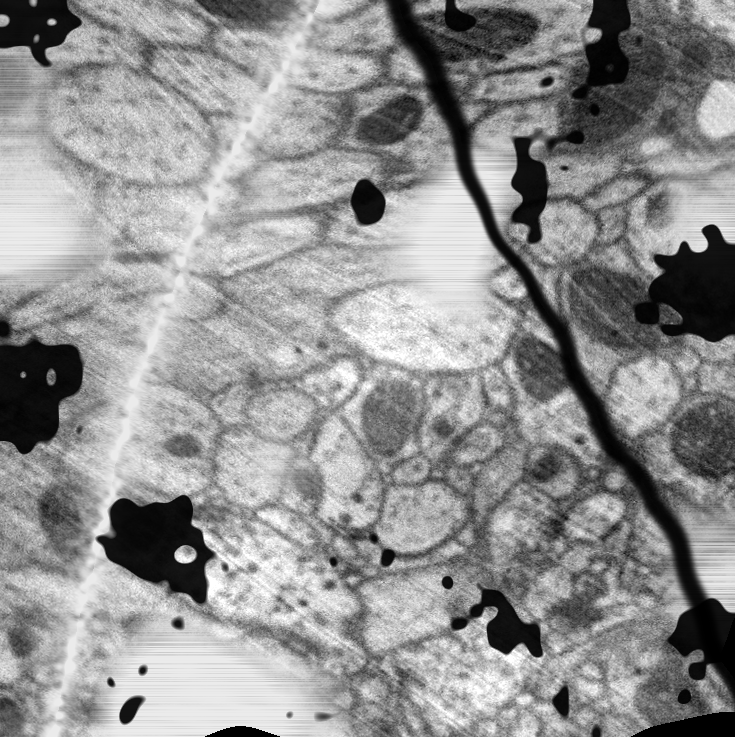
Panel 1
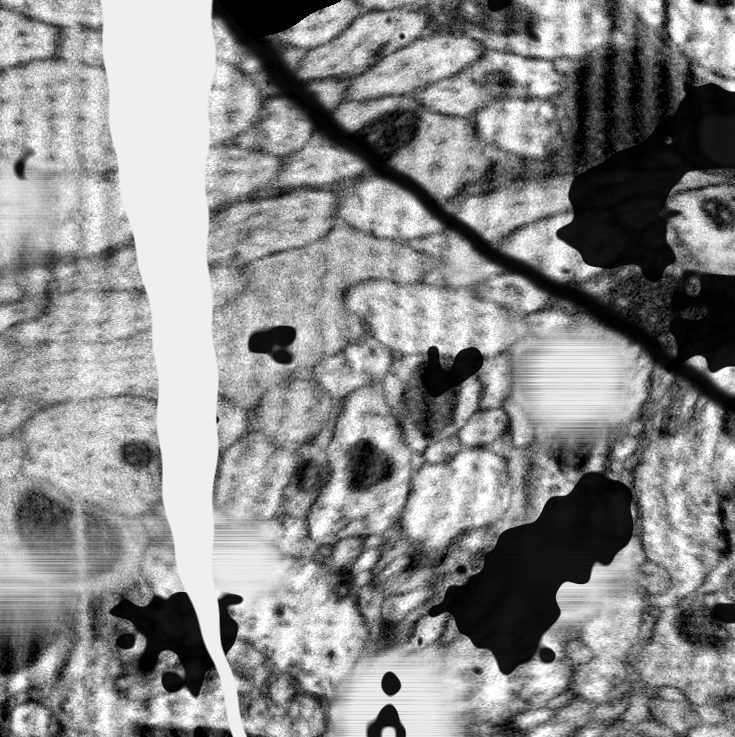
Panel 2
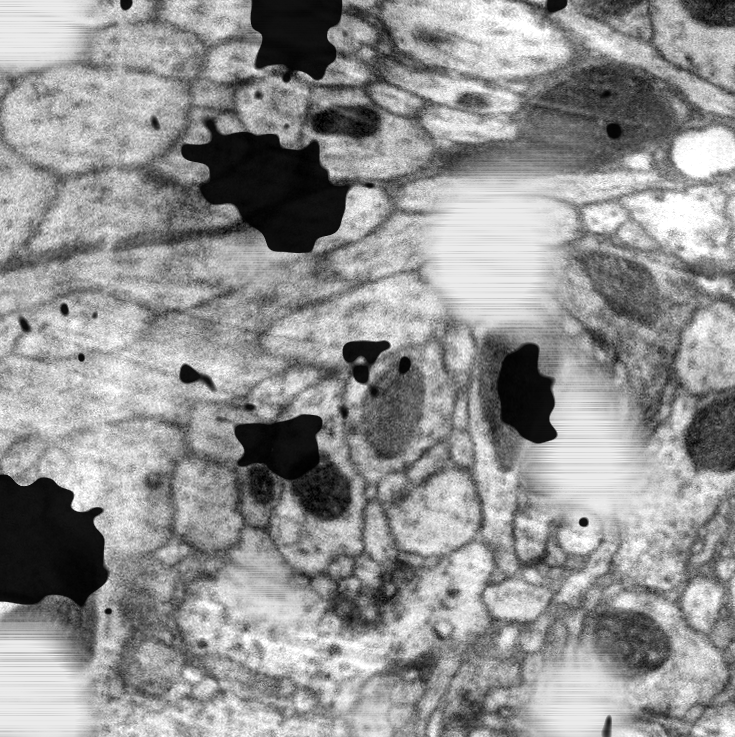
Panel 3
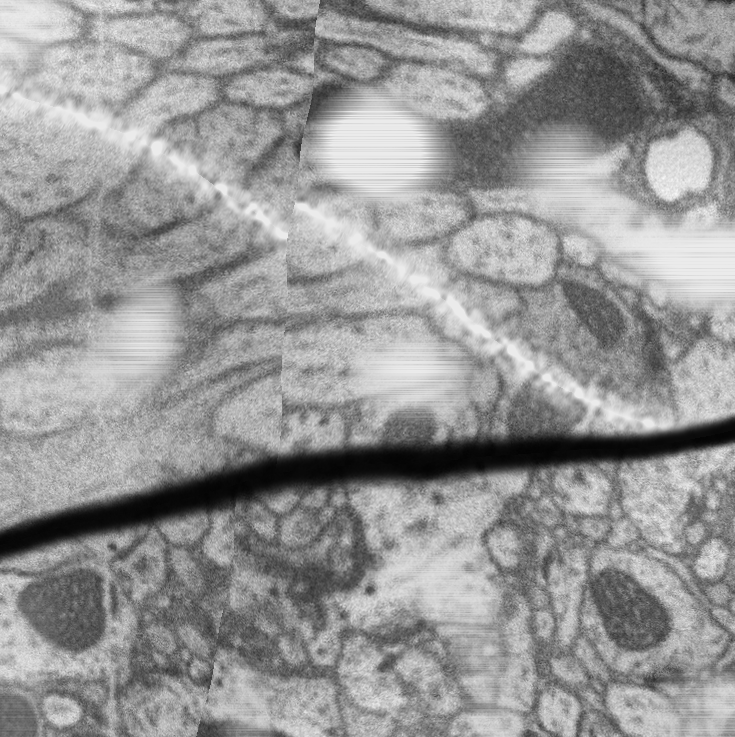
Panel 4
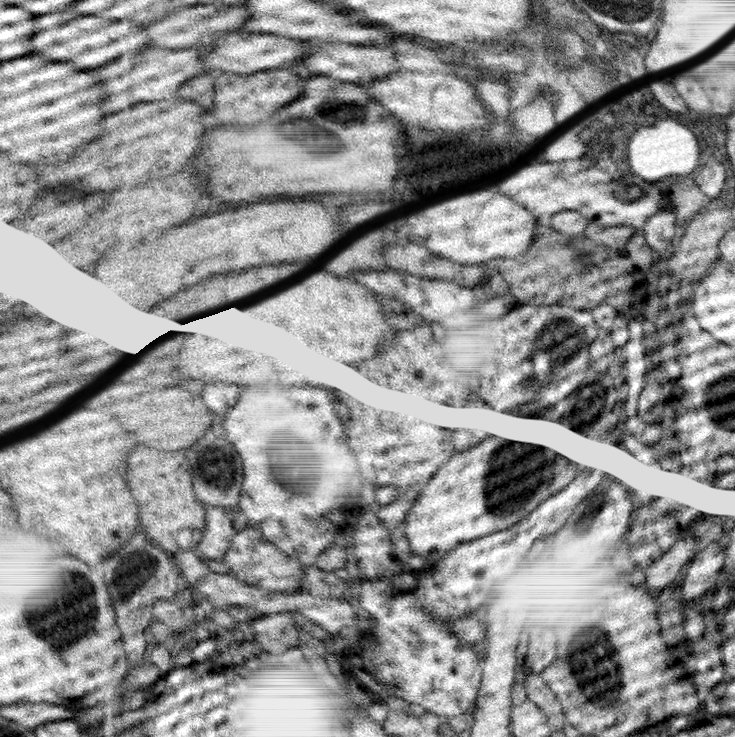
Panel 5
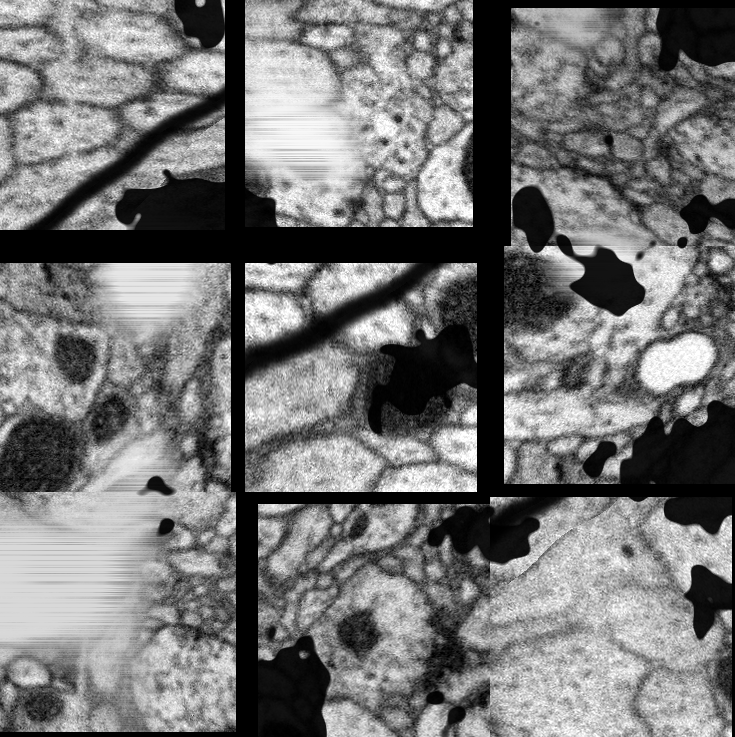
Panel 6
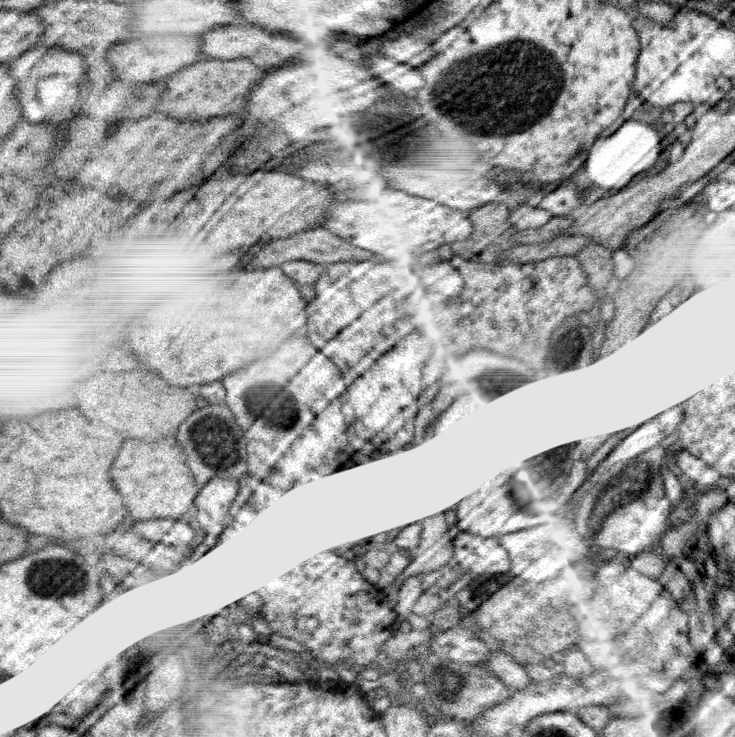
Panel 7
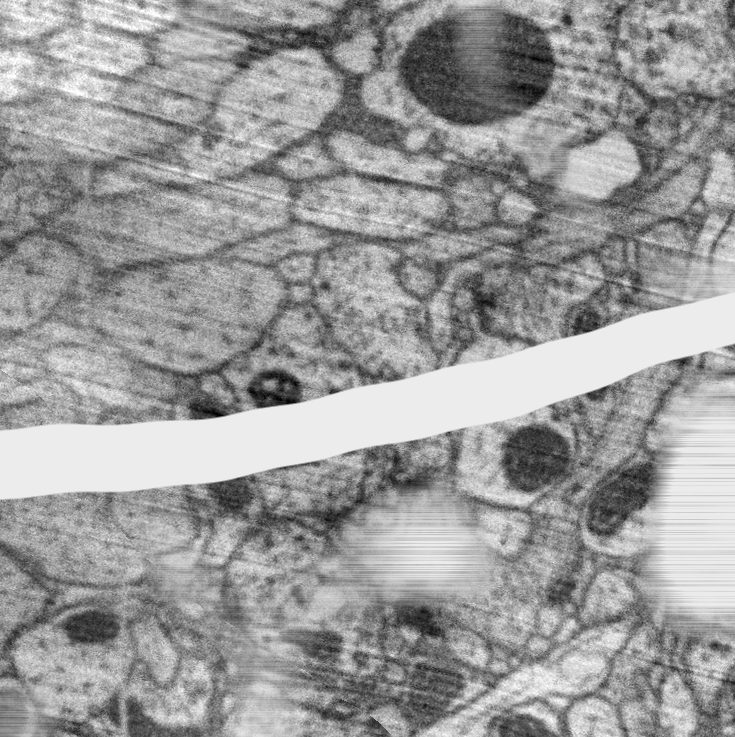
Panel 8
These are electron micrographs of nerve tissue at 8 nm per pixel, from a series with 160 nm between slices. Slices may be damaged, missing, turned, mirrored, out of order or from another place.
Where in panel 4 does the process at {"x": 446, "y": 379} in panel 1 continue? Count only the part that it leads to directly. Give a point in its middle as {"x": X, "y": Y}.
{"x": 485, "y": 385}

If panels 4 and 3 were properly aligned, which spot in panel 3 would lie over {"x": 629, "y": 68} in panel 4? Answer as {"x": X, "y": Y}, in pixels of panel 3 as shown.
{"x": 637, "y": 85}

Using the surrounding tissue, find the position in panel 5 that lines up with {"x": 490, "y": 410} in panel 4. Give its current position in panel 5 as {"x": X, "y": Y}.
{"x": 476, "y": 384}

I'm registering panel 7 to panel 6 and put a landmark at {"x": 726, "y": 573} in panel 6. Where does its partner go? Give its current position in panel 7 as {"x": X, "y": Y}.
{"x": 219, "y": 347}

